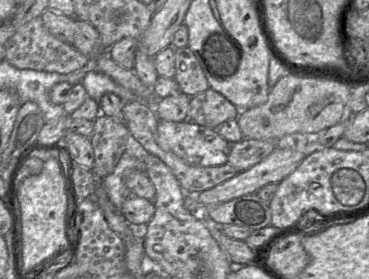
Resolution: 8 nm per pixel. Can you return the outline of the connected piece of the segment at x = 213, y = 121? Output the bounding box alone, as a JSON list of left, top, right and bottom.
[187,87,240,129]

